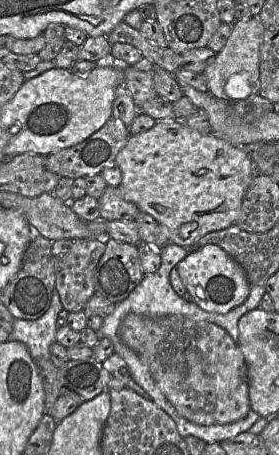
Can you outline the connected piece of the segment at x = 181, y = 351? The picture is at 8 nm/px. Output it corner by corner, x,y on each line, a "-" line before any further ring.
129,313
120,324
120,338
149,368
157,387
188,421
202,426
231,424
251,410
244,355
220,326
183,315
152,319

